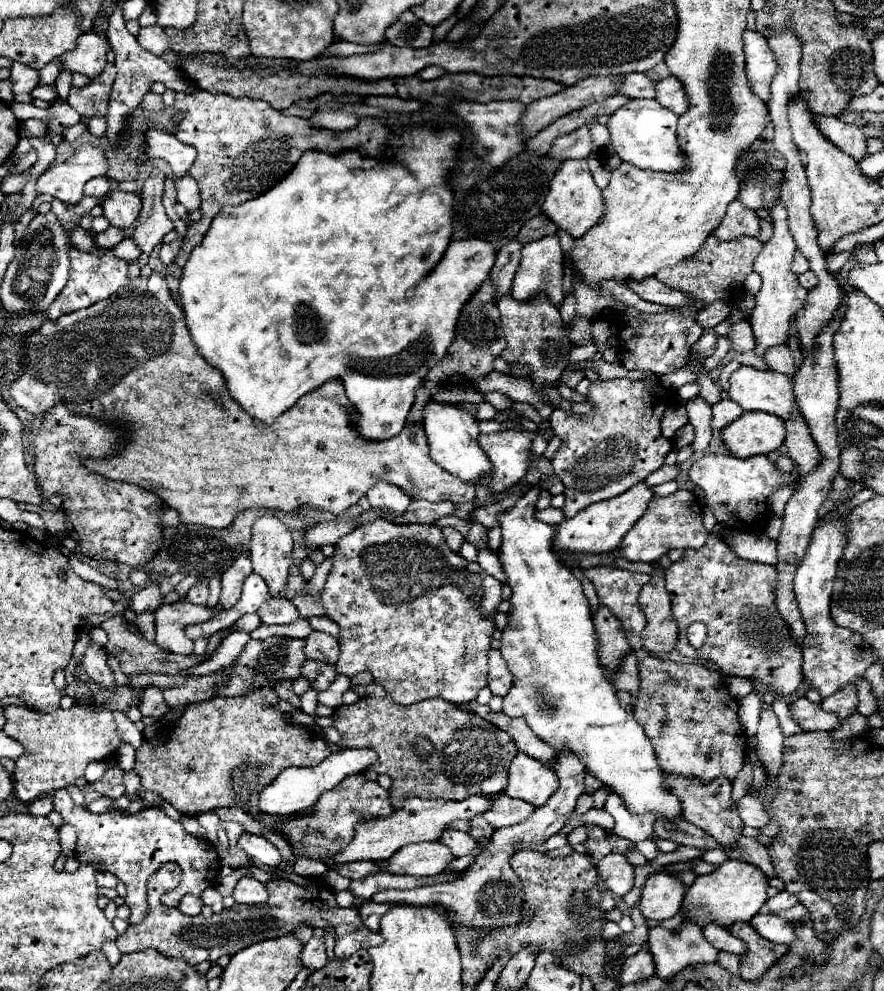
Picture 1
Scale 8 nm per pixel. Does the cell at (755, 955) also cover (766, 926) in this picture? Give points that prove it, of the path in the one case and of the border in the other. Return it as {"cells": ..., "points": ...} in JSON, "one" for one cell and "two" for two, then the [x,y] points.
{"cells":"two","points":[[750,922],[753,929],[756,929],[757,933],[767,939],[767,941],[789,946]]}

